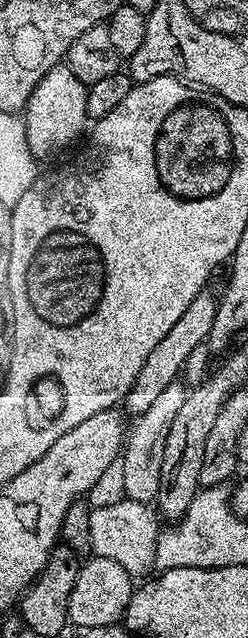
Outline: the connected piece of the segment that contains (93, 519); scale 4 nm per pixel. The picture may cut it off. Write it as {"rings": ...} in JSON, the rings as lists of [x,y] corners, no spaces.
{"rings":[[[127,498],[116,504],[92,508],[90,514],[91,553],[118,562],[133,577],[143,577],[151,573],[155,567],[156,544],[160,533],[158,522],[160,523],[159,515],[149,503]]]}

